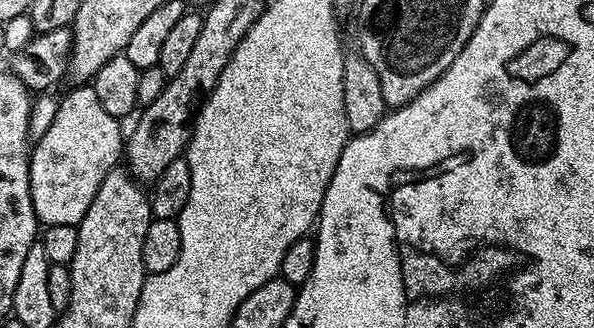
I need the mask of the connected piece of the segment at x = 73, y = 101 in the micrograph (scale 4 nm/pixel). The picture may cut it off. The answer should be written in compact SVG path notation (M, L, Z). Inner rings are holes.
M82 83L79 89L74 89L65 98L59 100L56 117L52 120L51 127L45 132L44 137L32 145L30 151L30 194L32 195L32 207L34 214L38 217L39 222L43 226L47 225L79 225L84 219L84 215L88 211L88 207L92 207L92 199L96 199L96 191L100 191L100 183L104 183L104 175L108 175L108 171L112 171L120 161L124 153L124 129L120 126L119 118L108 115L108 111L104 111L104 106L100 104L100 99L96 95L93 84Z

